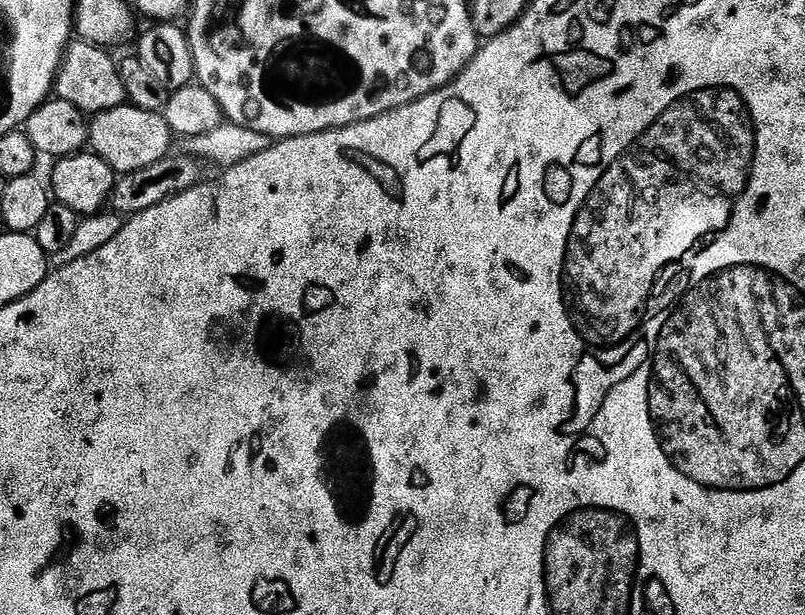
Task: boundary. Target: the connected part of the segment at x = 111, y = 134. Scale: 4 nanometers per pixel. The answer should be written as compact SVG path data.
M127 102L109 112L95 113L90 120L88 139L91 151L118 174L154 166L154 162L169 155L171 148L168 147L174 143L170 126L161 113L142 110Z

